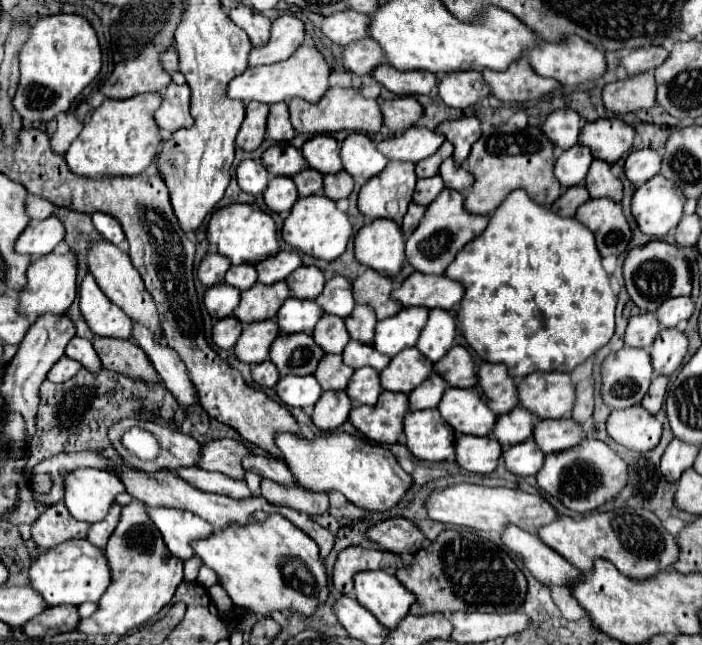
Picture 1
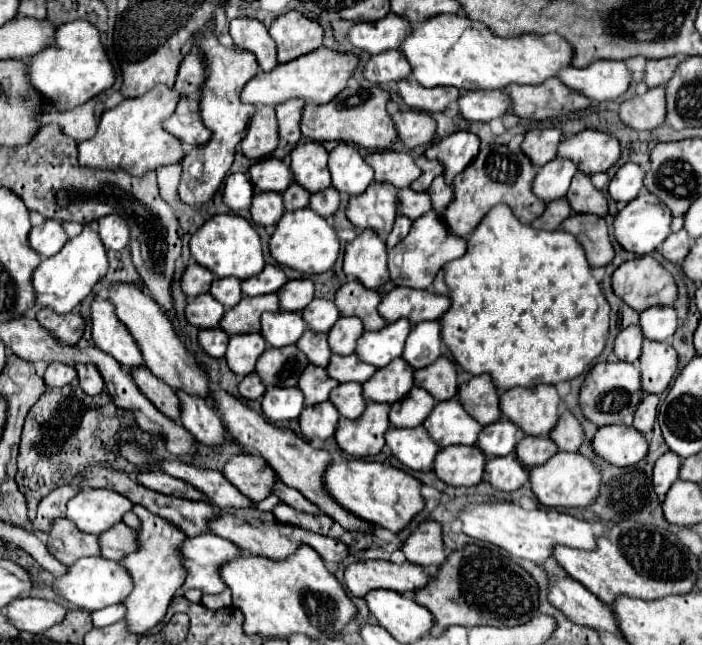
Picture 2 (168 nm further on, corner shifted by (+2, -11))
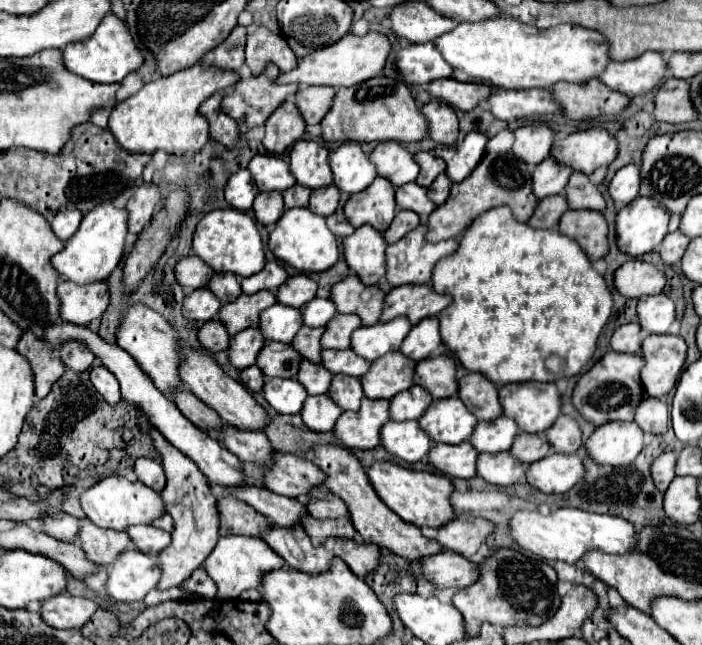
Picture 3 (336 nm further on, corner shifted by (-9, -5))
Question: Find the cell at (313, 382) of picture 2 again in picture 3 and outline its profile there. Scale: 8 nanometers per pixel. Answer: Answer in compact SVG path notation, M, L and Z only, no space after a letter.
M302 359L296 379L306 389L308 395L322 395L322 393L328 393L328 389L330 389L332 373L328 373L322 365L316 365L316 363Z

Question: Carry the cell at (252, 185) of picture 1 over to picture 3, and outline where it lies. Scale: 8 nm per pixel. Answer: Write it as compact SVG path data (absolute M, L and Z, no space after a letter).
M248 169L236 171L224 187L226 201L230 203L230 207L234 207L238 211L248 211L252 207L252 201L256 195L258 195L258 189L252 185L252 177L250 177Z

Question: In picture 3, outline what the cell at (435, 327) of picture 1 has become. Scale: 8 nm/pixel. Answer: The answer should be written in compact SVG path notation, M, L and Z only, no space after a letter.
M426 317L424 321L416 323L406 339L400 345L400 353L410 357L412 361L422 361L426 359L442 341L440 341L440 331L438 331L438 319L436 317Z

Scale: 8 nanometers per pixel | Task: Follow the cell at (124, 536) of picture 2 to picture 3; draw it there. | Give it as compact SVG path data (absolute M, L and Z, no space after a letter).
M132 525L126 529L126 533L132 537L132 545L150 557L158 557L158 553L172 541L170 533L154 525Z

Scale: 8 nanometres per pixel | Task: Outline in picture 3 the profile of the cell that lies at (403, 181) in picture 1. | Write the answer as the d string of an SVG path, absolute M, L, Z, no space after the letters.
M376 177L368 189L352 195L344 205L344 215L350 225L372 225L384 233L396 215L394 187L384 177Z

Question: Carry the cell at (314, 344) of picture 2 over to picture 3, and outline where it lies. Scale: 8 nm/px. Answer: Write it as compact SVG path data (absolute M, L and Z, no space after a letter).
M302 327L300 333L296 333L296 337L294 337L294 341L292 341L292 347L294 347L304 359L308 359L308 361L312 361L312 363L318 363L318 361L320 361L320 351L322 351L322 347L320 347L320 337L322 337L322 333L324 333L324 327L316 327L316 329L312 329L312 327Z

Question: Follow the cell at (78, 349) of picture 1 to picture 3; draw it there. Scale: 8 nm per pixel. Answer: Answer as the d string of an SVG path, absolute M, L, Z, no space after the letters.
M104 365L92 367L92 371L90 371L90 381L92 381L92 385L96 387L96 391L98 391L110 405L120 403L120 399L122 399L122 395L120 395L120 385L118 385L116 377L114 377Z

